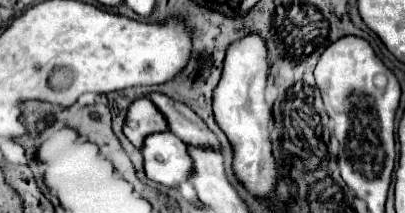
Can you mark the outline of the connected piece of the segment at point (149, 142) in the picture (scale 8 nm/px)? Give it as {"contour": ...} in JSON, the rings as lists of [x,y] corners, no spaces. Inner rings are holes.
{"contour":[[[172,131],[166,133],[154,133],[148,135],[144,141],[144,169],[146,169],[146,177],[154,183],[166,185],[166,187],[178,187],[180,183],[190,179],[190,171],[192,171],[192,157],[188,155],[188,147],[184,143],[180,143],[180,139],[176,135],[172,135]]]}

